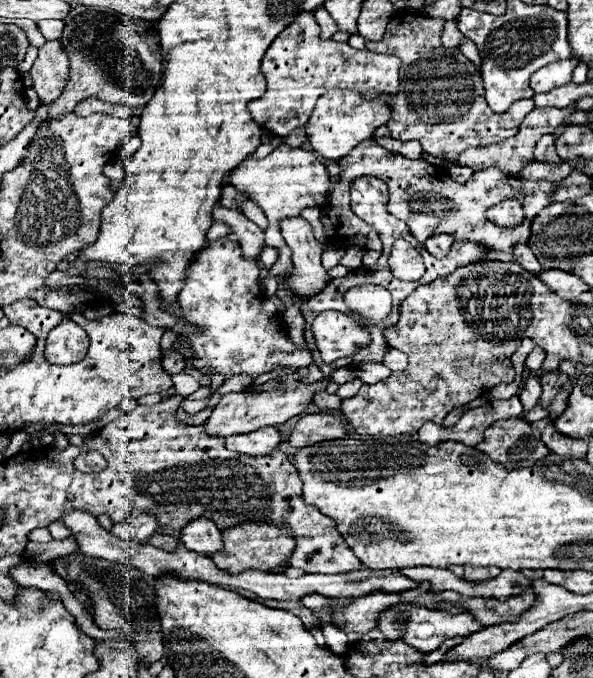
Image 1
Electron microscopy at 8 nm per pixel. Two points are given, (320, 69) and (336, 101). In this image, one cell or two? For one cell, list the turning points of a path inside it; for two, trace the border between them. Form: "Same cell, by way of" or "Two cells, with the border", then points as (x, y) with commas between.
Two cells, with the border (305, 128), (316, 102), (326, 92), (335, 89), (350, 89), (360, 93)

